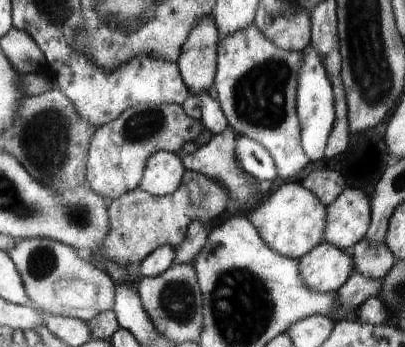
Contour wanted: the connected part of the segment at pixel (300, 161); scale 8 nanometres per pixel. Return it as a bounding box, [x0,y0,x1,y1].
[216,25,310,181]

